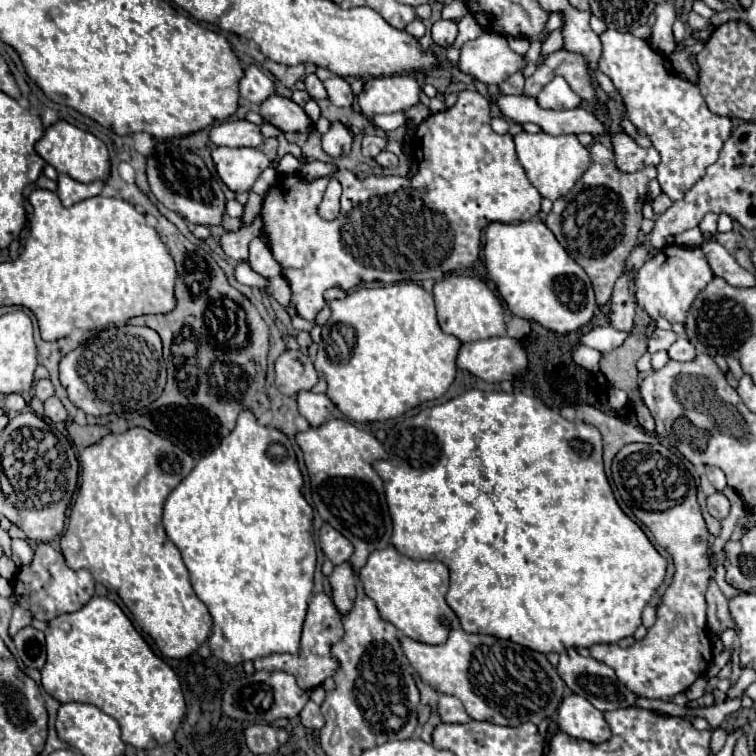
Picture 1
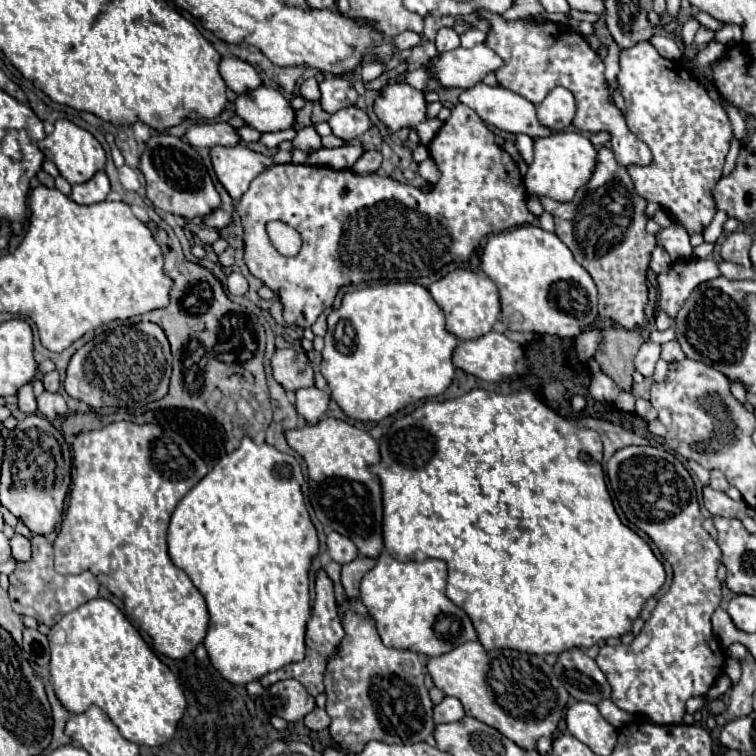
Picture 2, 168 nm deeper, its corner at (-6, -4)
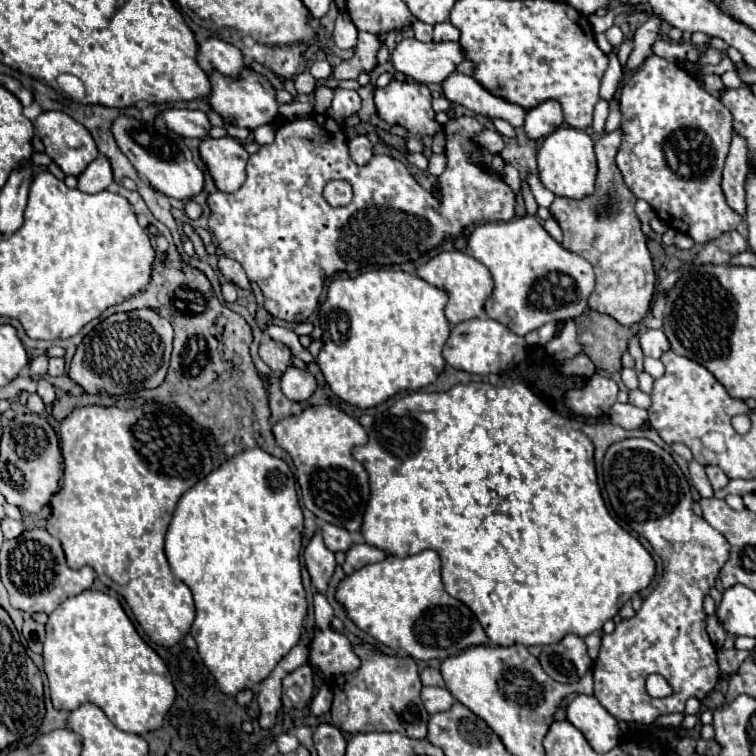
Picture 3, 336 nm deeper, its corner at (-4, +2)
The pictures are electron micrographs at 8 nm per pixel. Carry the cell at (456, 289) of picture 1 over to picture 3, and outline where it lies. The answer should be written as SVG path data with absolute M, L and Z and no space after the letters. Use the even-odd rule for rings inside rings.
M460 250L440 252L432 260L428 260L424 266L418 266L416 274L448 294L446 318L450 324L458 324L464 320L472 320L476 316L484 316L484 302L492 294L492 286L494 286L492 276L484 264L474 260L466 252L460 252Z

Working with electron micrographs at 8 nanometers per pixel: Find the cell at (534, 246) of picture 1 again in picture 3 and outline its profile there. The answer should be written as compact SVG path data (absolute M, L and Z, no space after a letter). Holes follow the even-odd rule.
M522 216L510 222L494 222L480 224L468 236L468 254L482 262L494 280L494 290L484 304L486 314L492 320L502 322L518 336L526 336L532 330L538 330L550 320L568 320L578 318L588 308L588 296L594 288L594 272L592 266L582 258L568 250L564 250L538 222L536 216Z

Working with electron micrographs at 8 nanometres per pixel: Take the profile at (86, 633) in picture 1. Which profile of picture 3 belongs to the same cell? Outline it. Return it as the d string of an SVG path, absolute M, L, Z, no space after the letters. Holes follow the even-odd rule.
M86 590L62 602L46 622L44 640L44 672L50 684L50 698L56 710L76 710L80 704L92 702L104 710L112 724L124 732L146 734L162 726L162 720L174 704L176 690L162 658L140 638L122 604L98 590Z

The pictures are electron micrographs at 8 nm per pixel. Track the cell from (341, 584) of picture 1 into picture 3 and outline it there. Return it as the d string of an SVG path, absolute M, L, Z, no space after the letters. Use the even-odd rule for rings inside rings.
M358 542L354 544L352 548L348 548L346 552L346 562L344 562L344 572L346 574L352 574L360 568L364 568L366 564L372 564L372 562L382 562L386 558L386 554L374 546L368 546L364 542Z

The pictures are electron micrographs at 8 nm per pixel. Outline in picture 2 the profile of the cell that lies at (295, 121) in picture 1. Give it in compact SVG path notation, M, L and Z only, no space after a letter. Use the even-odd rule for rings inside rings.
M260 86L246 94L240 94L234 102L236 114L260 132L280 132L292 128L296 122L294 108L282 96L282 92Z

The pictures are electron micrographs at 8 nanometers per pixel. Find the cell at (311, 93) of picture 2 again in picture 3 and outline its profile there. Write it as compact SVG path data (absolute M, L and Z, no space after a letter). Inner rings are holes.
M310 72L298 74L296 80L294 80L294 84L296 84L296 90L298 90L300 94L312 94L314 88L316 88L316 80L314 80L314 76L312 76Z

